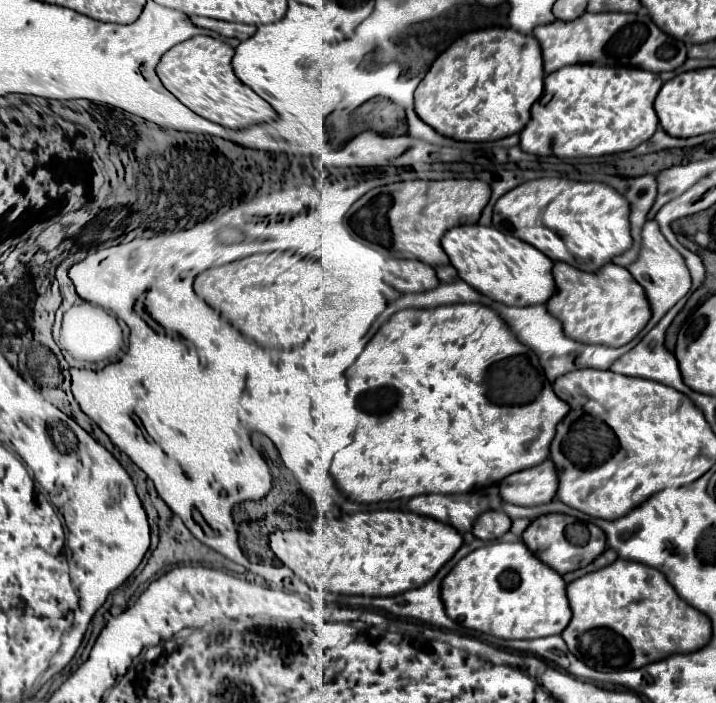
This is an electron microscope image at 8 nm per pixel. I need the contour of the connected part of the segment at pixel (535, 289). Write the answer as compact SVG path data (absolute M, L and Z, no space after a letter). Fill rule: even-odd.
M456 226L442 236L440 244L450 258L450 264L456 268L458 278L494 302L502 302L506 306L532 306L546 304L554 294L550 258L542 256L542 252L530 244L514 236L506 236L492 226Z

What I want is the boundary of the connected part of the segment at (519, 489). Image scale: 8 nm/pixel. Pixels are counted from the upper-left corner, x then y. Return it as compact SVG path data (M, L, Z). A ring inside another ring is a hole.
M544 460L538 466L526 468L522 472L510 474L500 482L500 496L508 504L516 506L540 506L554 498L558 480L554 472L554 462Z

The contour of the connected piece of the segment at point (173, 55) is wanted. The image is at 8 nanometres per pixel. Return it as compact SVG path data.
M194 36L172 46L160 58L156 72L166 90L170 90L192 112L210 122L240 130L258 122L276 120L278 114L274 112L274 108L266 100L262 100L252 88L248 88L236 78L230 66L232 56L234 50L228 44L210 36Z

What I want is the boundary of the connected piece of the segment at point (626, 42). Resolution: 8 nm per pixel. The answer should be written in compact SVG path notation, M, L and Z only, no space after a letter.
M604 12L584 14L572 22L554 20L534 28L534 38L542 48L544 72L556 72L570 64L594 66L634 66L650 72L666 72L678 68L686 60L686 46L678 38L664 34L648 16L648 12Z

